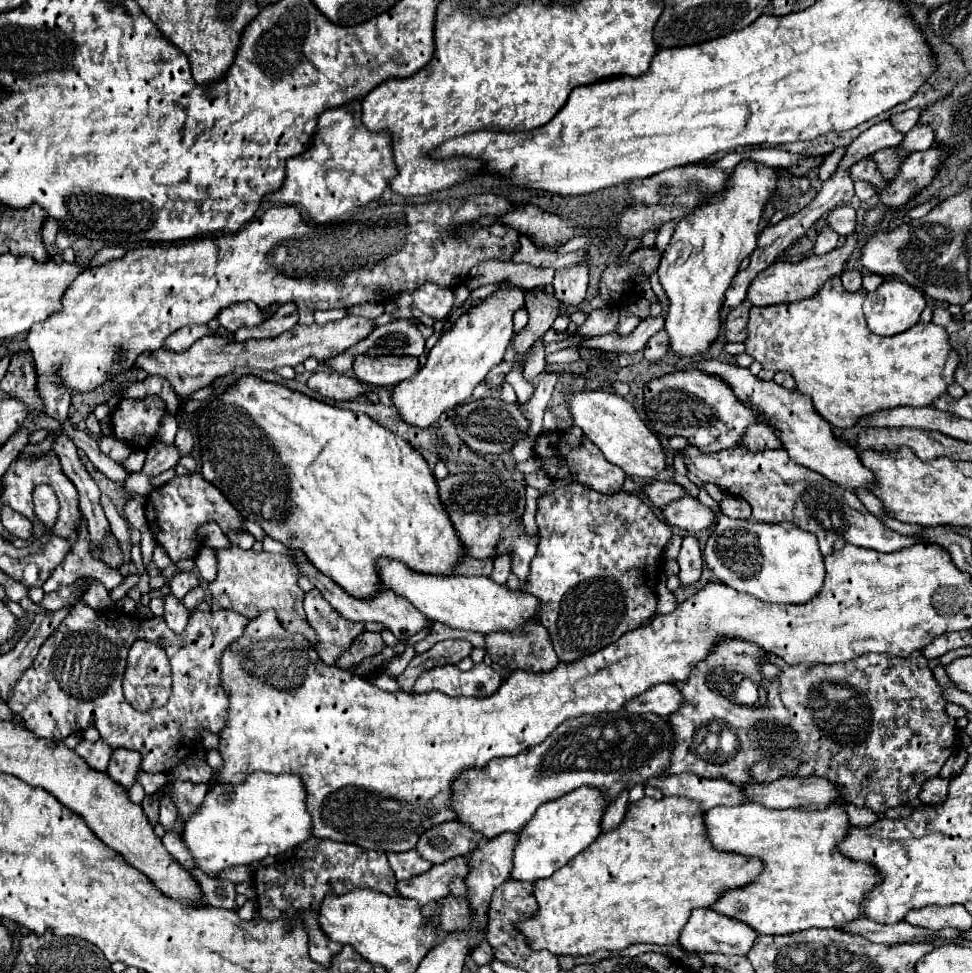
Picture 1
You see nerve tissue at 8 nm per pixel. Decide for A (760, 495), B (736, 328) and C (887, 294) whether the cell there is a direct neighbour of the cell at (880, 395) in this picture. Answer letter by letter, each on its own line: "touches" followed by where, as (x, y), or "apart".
A: apart
B: touches (746, 325)
C: touches (873, 331)

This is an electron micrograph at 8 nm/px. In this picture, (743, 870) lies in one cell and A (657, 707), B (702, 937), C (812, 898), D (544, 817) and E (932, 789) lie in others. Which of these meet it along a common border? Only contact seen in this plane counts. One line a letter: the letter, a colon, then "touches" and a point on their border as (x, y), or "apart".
A: apart
B: touches (687, 920)
C: touches (730, 852)
D: touches (569, 860)
E: apart

